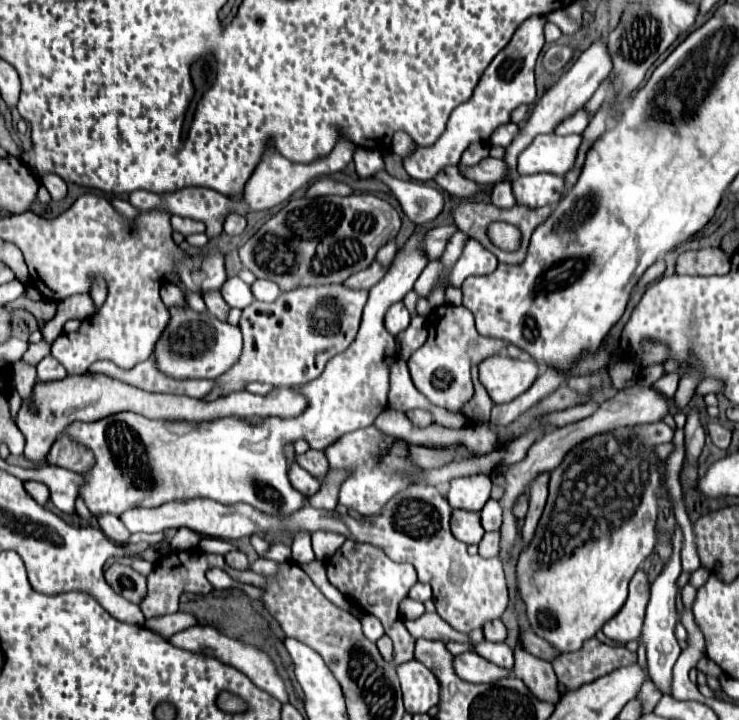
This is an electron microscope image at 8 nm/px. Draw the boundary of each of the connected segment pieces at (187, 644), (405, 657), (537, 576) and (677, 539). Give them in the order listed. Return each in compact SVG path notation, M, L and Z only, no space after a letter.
M194 625L194 627L190 627L190 629L184 629L184 631L180 631L180 633L174 633L168 641L170 641L174 647L180 647L180 649L186 649L186 651L192 651L192 653L202 653L202 655L218 657L222 663L228 663L228 665L236 667L238 671L242 671L256 687L264 689L266 693L270 693L270 695L276 697L278 701L288 701L284 683L282 683L282 679L278 677L278 673L276 673L270 657L268 657L264 651L260 651L260 649L256 649L256 647L252 647L252 645L246 645L246 643L242 643L242 641L230 639L230 637L218 633L214 627L202 627L202 625Z
M344 541L344 545L326 561L326 571L328 571L328 581L350 601L354 599L366 613L378 617L386 629L386 635L394 643L394 657L392 663L394 667L406 661L414 659L414 643L416 639L408 633L404 627L400 615L398 615L398 605L400 601L408 595L410 587L418 581L416 579L416 569L410 563L396 563L392 561L382 549L376 549L374 545L368 543L356 543L356 541Z
M656 421L656 423L648 423L648 425L638 425L638 427L616 429L612 433L596 435L596 437L592 437L592 439L576 445L576 449L572 449L568 453L568 457L562 461L562 465L556 467L550 473L550 495L548 495L548 503L546 503L544 513L542 513L542 517L538 521L534 539L530 541L530 545L518 557L518 565L516 565L516 589L518 589L518 597L522 599L522 603L526 607L526 617L528 617L528 623L530 623L532 631L538 637L542 637L544 641L548 641L556 649L558 655L578 651L586 639L594 637L602 629L602 625L610 617L614 617L618 613L618 609L626 601L628 581L638 571L640 563L652 553L654 543L656 543L656 489L660 487L660 459L656 457L654 447L658 443L672 441L672 437L674 437L674 429L668 427L664 421Z
M680 525L674 527L674 533L670 537L670 545L672 545L672 557L668 559L668 563L664 565L664 569L660 571L660 575L656 577L656 581L652 583L650 589L650 603L646 607L646 617L644 617L644 627L642 627L642 635L640 635L640 643L646 647L646 659L648 659L648 673L652 683L664 693L670 695L670 685L672 685L672 667L680 655L680 645L672 633L672 627L678 621L678 613L676 613L676 579L680 575L680 551L682 551L682 543L684 543L684 535Z

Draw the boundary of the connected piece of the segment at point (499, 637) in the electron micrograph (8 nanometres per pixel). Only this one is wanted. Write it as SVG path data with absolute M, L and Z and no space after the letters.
M500 619L484 623L482 631L484 631L484 639L488 639L488 641L504 641L506 639L506 627Z

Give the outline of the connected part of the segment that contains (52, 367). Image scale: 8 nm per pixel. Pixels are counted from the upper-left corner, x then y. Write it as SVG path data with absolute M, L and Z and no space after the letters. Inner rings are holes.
M48 355L48 357L44 357L38 365L36 365L36 369L38 369L38 379L40 381L52 381L52 379L64 379L68 373L66 373L66 369L52 357L52 355Z

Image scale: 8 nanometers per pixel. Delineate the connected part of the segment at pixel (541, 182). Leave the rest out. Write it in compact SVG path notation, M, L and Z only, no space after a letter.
M550 173L512 179L512 195L516 197L516 205L524 205L530 209L556 205L562 197L562 191L564 191L564 179Z

